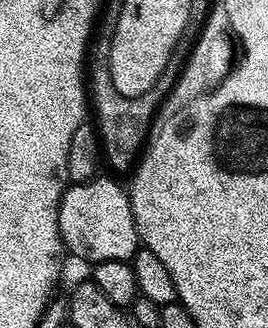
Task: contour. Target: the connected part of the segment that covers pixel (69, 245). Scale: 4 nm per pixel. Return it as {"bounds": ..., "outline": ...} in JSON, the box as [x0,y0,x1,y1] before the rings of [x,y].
{"bounds":[58,177,141,265],"outline":[[[97,177],[65,187],[58,208],[58,229],[67,254],[85,259],[88,265],[102,261],[128,261],[141,246],[128,192],[112,179]]]}

